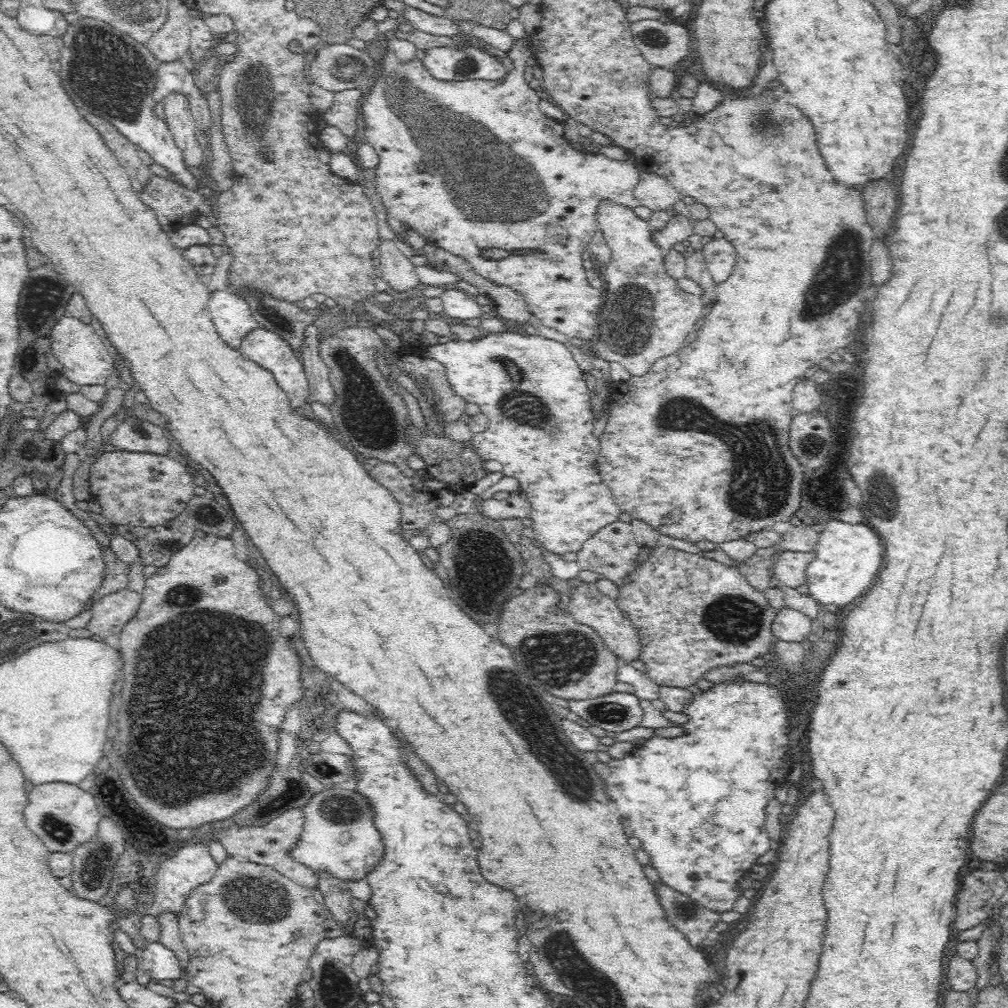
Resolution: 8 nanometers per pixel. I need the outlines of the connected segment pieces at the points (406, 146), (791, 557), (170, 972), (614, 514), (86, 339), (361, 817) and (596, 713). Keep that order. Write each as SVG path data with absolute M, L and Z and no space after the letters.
M526 38L517 39L513 49L507 53L515 68L506 73L504 78L498 82L494 80L438 80L430 77L421 60L414 58L411 61L402 62L393 51L384 49L380 79L376 80L376 85L368 92L362 104L362 114L366 120L366 143L374 148L379 156L379 163L374 169L376 170L376 191L387 208L388 225L397 235L406 234L408 229L416 231L434 247L442 247L452 254L461 256L474 272L484 278L520 292L532 316L537 317L544 326L550 326L556 332L562 332L572 338L589 339L594 336L596 312L599 311L602 298L600 298L600 290L596 290L588 282L586 276L582 276L584 264L580 264L580 254L585 252L594 232L598 229L596 208L602 200L614 200L632 209L640 206L633 197L633 188L640 180L640 170L632 158L612 160L612 158L606 158L604 154L578 152L566 141L563 131L564 124L540 112L539 103L543 93L539 88L529 87L525 80L528 54L524 50L520 52L516 50L516 44L524 46L525 41Z
M786 550L774 562L774 578L784 587L796 589L806 585L806 570L808 563L812 562L812 552L796 552Z
M161 942L144 943L139 949L139 969L136 984L146 987L150 980L179 980L184 976L184 968L176 954Z
M490 332L478 340L428 346L426 356L440 361L452 390L466 401L478 404L488 418L484 432L472 433L473 449L484 461L500 462L502 473L518 480L519 490L526 494L530 504L530 528L547 552L558 556L576 552L597 530L620 518L621 510L594 468L600 446L596 438L596 412L592 412L588 402L588 388L582 378L584 372L560 342L532 334Z
M60 316L50 326L48 336L52 338L50 352L62 364L63 375L70 382L80 385L103 384L114 365L108 348L92 329L92 325L88 325L86 322L72 316Z
M333 784L316 796L305 796L304 806L298 808L303 816L302 826L294 846L286 854L292 860L346 882L365 879L382 862L385 846L380 831L374 825L372 807L360 792Z
M613 690L592 700L569 701L568 704L580 718L614 732L637 727L643 717L637 696L623 690Z

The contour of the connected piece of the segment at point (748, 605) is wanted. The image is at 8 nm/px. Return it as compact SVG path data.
M684 553L684 556L682 556L682 564L678 564L678 568L670 568L670 572L660 574L660 572L654 572L654 554L652 554L644 564L640 564L639 570L636 572L636 576L634 576L632 587L630 589L623 587L620 590L621 594L615 601L619 604L620 609L625 612L629 620L639 629L642 641L642 652L639 659L642 660L646 666L645 673L656 682L656 684L659 684L659 686L686 688L686 686L690 686L690 684L696 684L710 668L716 668L716 666L730 666L730 664L736 664L736 662L750 662L760 656L770 658L772 644L776 640L771 627L778 610L770 606L763 592L753 588L734 567L726 567L716 560L708 559L701 555Z

